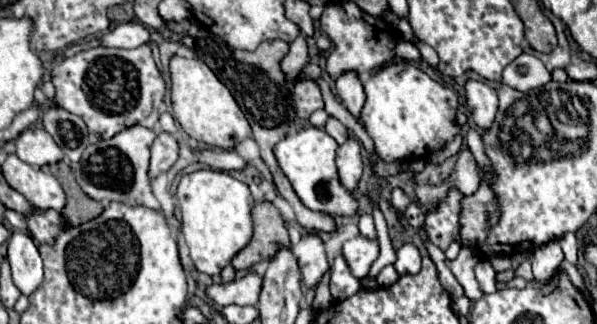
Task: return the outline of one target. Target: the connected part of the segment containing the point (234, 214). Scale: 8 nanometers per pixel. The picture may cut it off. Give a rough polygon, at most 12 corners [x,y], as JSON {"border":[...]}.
{"border":[[227,172],[177,186],[195,268],[219,274],[253,234],[251,192]]}

